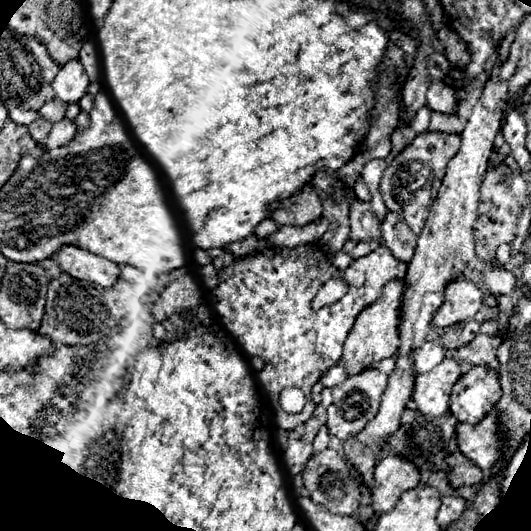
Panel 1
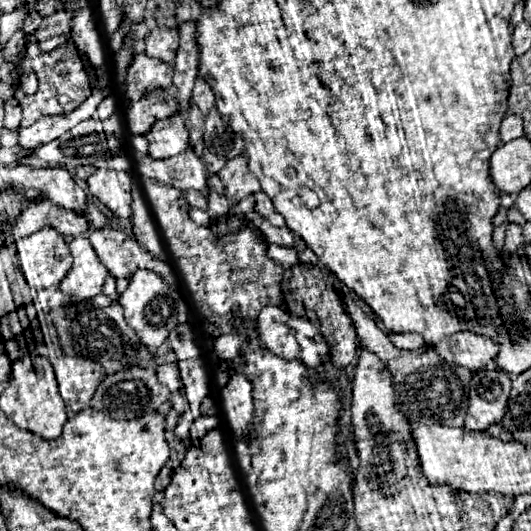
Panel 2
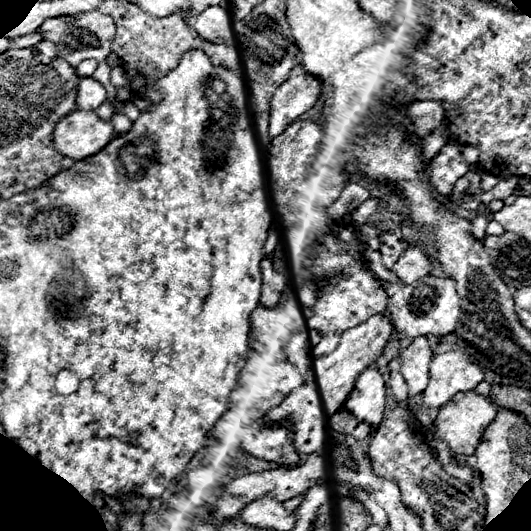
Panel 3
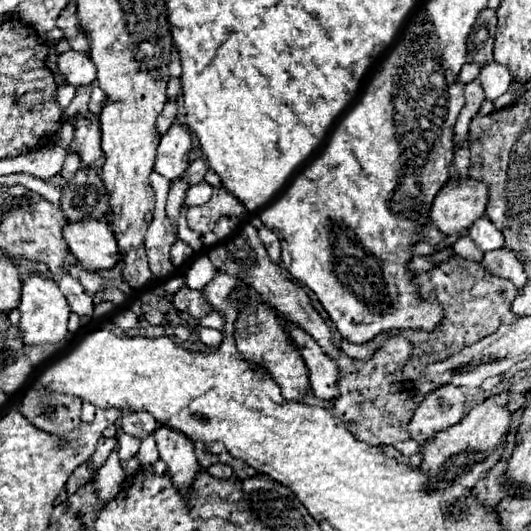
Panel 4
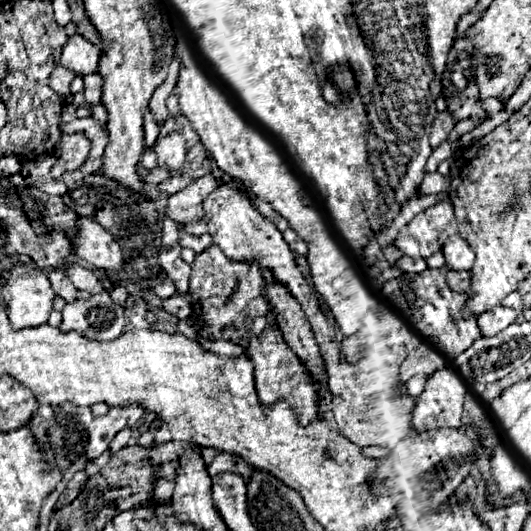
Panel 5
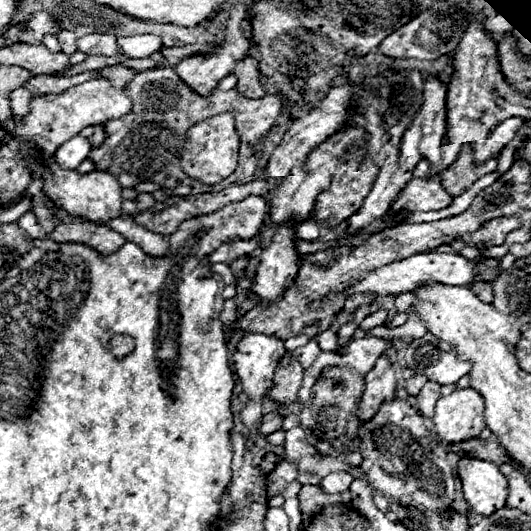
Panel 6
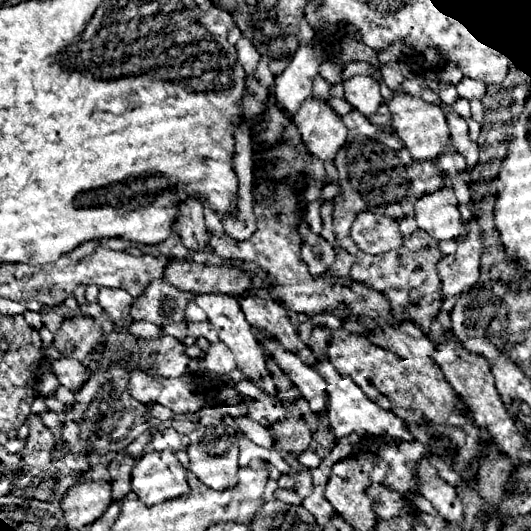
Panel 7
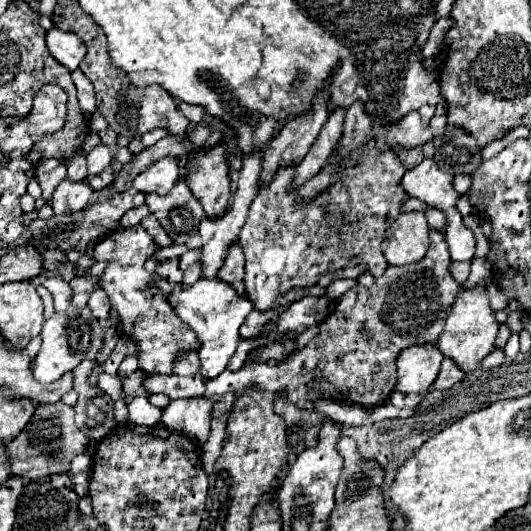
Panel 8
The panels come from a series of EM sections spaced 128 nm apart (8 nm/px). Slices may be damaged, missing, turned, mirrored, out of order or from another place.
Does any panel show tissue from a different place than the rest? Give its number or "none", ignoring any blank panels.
none

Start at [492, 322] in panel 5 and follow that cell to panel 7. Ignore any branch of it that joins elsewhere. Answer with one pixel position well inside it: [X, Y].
[452, 162]

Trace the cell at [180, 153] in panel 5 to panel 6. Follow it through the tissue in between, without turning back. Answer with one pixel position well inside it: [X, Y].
[271, 421]

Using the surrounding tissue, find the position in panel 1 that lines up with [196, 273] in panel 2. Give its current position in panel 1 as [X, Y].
[302, 322]

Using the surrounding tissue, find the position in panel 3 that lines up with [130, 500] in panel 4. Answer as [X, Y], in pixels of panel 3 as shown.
[527, 147]

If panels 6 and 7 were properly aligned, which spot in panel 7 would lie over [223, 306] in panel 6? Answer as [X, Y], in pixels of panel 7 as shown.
[222, 234]

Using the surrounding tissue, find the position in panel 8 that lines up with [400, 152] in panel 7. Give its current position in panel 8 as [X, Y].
[447, 309]

